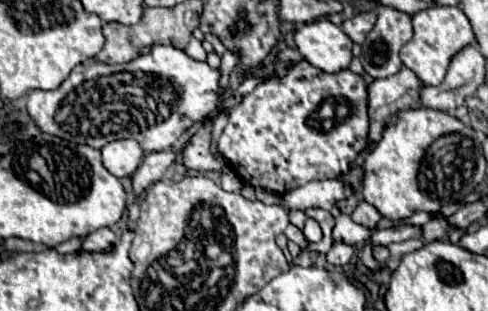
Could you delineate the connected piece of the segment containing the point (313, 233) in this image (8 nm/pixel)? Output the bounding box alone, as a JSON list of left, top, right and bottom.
[303,218,323,242]

